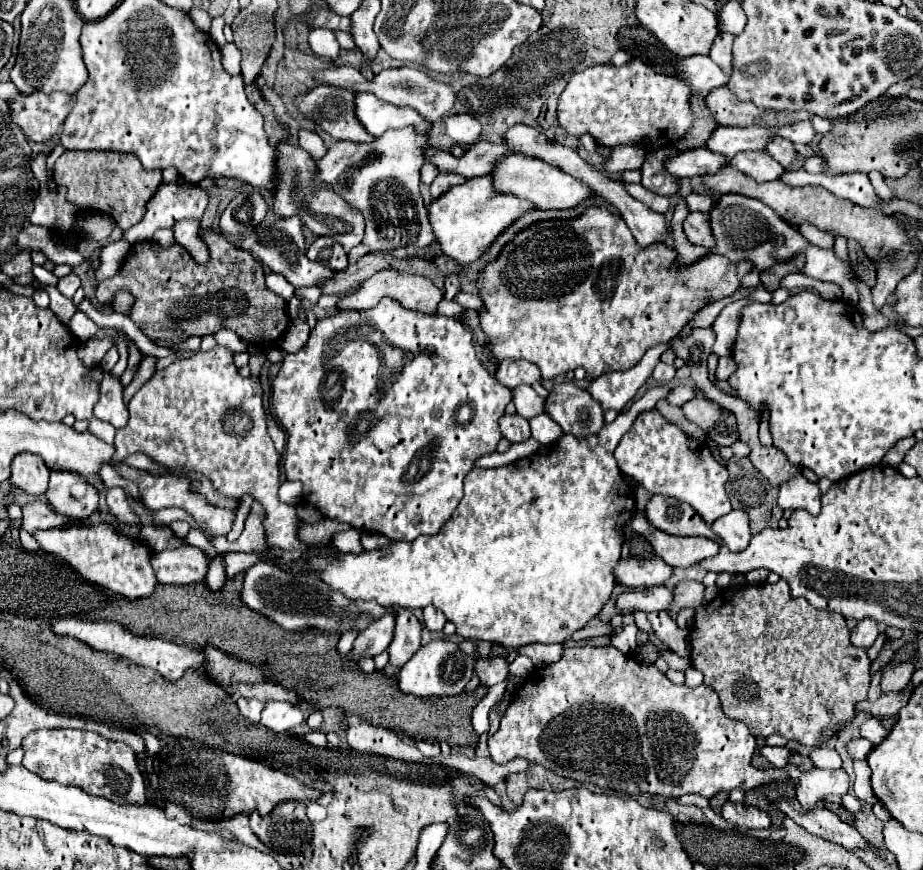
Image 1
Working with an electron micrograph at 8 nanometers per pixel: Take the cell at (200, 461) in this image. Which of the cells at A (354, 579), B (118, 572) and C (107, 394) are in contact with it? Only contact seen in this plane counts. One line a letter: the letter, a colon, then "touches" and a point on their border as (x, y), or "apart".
A: touches (282, 550)
B: apart
C: touches (127, 421)

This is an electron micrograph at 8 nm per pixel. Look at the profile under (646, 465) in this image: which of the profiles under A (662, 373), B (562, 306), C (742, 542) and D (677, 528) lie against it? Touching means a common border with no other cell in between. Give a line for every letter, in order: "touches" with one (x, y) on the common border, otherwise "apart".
A: apart
B: apart
C: touches (721, 517)
D: touches (686, 503)

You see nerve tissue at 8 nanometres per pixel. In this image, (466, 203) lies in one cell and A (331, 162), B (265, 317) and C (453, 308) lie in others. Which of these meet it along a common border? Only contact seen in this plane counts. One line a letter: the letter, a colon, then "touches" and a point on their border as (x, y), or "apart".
A: touches (431, 226)
B: apart
C: apart

